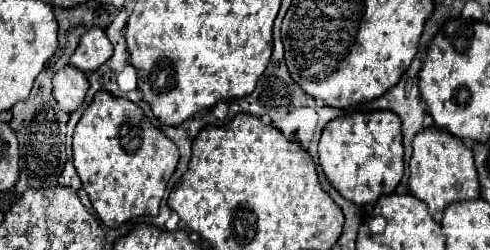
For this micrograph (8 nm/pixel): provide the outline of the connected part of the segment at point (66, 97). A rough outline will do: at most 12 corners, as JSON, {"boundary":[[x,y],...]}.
{"boundary":[[71,66],[53,78],[53,98],[75,112],[87,92],[87,78]]}

